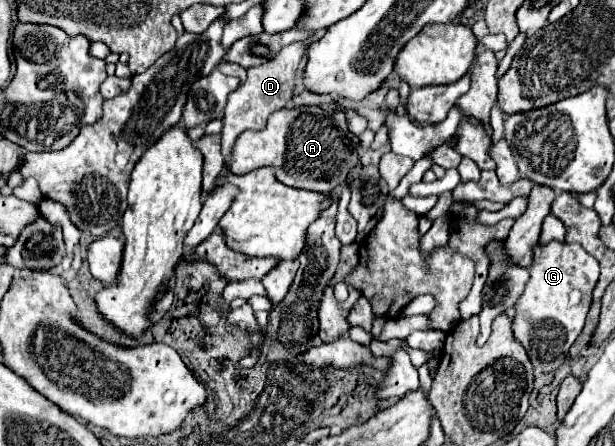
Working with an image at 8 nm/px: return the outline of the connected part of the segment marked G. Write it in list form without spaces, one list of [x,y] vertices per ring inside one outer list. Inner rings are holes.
[[[553,240],[533,248],[533,262],[527,270],[531,278],[515,302],[513,338],[527,350],[537,372],[553,372],[563,364],[571,344],[585,326],[591,294],[599,280],[599,262],[579,244]]]

